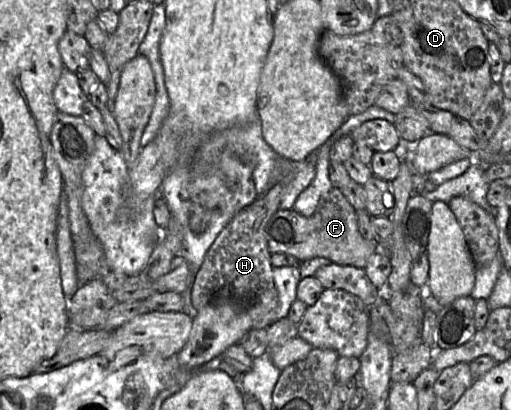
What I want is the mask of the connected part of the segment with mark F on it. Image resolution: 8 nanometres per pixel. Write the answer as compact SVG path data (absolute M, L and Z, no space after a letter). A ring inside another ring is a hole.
M332 188L321 197L310 217L293 209L278 209L265 226L265 236L271 254L289 254L300 262L321 257L339 265L364 269L369 257L379 250L376 242L368 241L361 235L356 210L338 188Z

